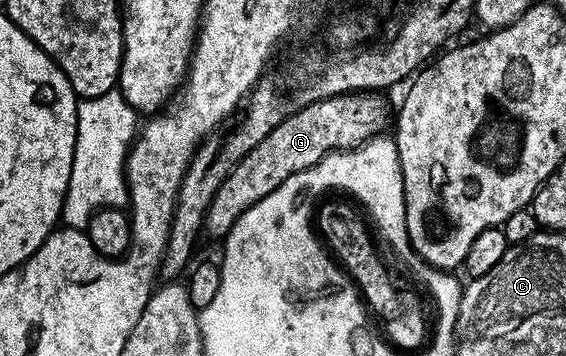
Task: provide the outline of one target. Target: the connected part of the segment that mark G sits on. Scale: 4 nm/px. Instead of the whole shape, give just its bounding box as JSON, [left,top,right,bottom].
[204,92,389,239]

